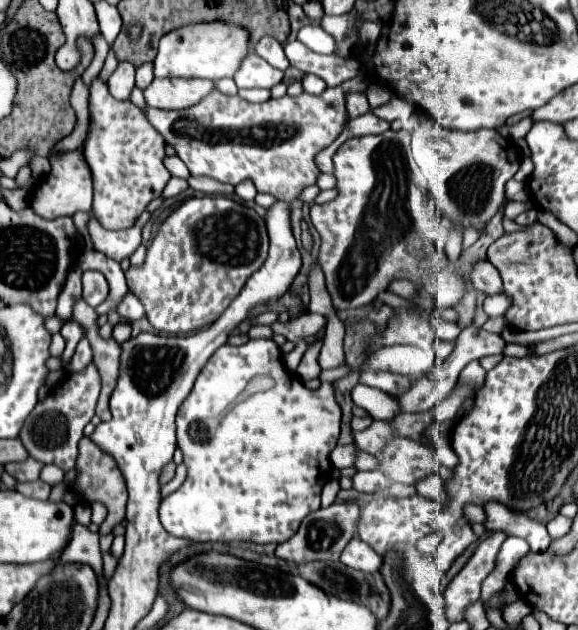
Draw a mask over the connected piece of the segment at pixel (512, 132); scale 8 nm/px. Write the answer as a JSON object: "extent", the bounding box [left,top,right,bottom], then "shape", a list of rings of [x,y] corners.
{"extent":[496,116,533,140],"shape":[[[526,116],[523,119],[521,119],[517,124],[515,125],[503,125],[501,127],[498,127],[496,131],[502,135],[502,137],[510,137],[513,140],[522,139],[526,136],[528,131],[533,125],[532,117]]]}

